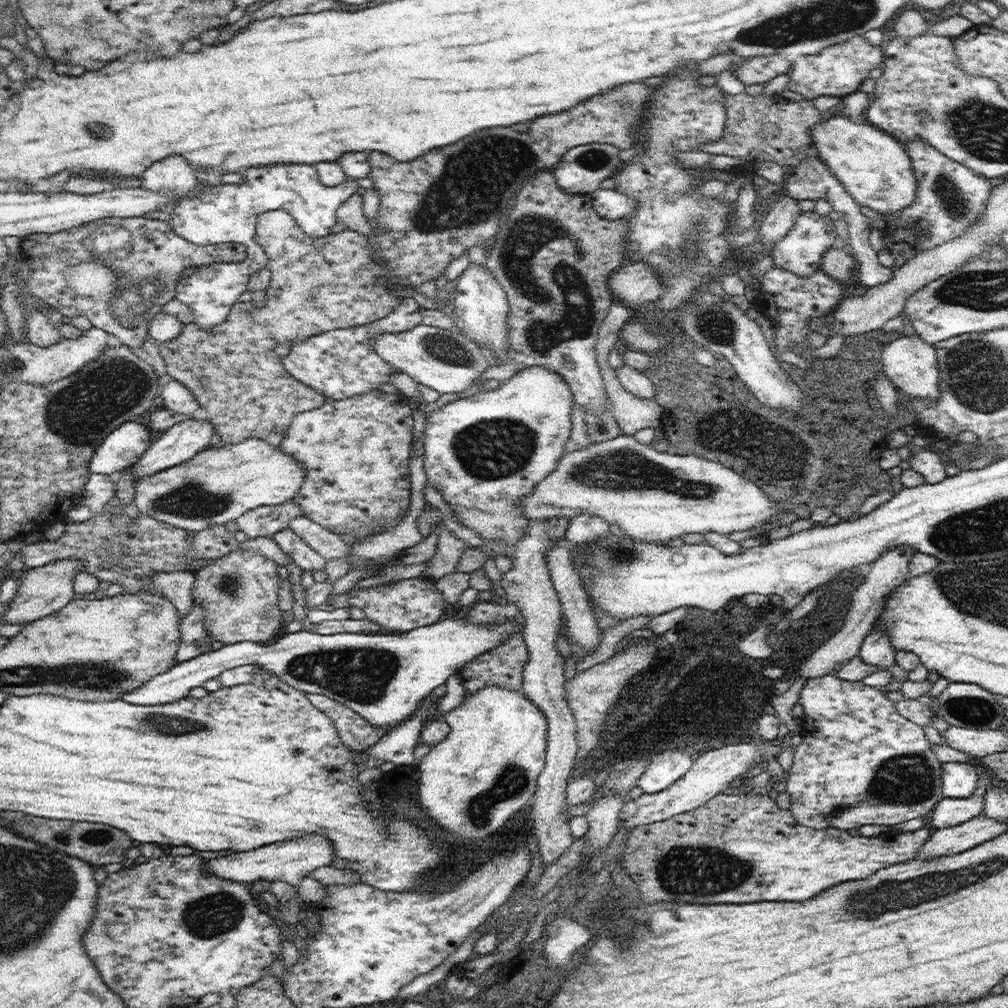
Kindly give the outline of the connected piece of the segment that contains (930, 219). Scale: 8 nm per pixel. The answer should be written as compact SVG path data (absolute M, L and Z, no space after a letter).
M923 138L909 140L904 145L914 169L917 193L910 206L895 212L895 214L890 214L890 217L895 220L896 225L894 227L891 226L884 236L887 237L886 247L892 253L895 255L897 253L903 254L905 260L909 260L923 250L932 250L945 242L958 238L962 233L966 233L970 229L970 225L974 225L974 222L979 220L985 213L986 203L995 181L979 175L971 170L971 168L948 158L937 148L928 144Z

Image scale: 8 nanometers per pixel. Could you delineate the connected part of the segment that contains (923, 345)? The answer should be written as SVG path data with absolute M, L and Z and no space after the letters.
M918 334L903 335L886 345L881 354L881 361L883 362L883 372L894 387L909 394L909 396L917 396L919 400L923 399L932 403L939 400L941 378L934 344L924 342Z

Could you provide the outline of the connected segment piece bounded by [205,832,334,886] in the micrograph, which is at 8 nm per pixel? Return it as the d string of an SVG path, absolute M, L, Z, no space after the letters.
M310 834L310 836L302 836L302 838L292 838L292 840L284 840L278 844L268 844L262 848L240 852L236 851L231 855L221 858L207 859L205 869L216 875L228 880L238 881L241 883L254 883L256 880L263 881L281 880L298 886L301 880L316 868L320 866L328 866L334 860L334 848L330 844L330 840L322 834Z

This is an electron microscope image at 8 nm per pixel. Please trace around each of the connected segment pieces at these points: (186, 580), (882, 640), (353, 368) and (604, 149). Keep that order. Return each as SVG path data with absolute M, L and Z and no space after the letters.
M191 571L159 572L153 576L153 586L174 604L181 618L192 608L194 581L195 573Z
M884 627L878 630L872 629L859 650L859 655L866 664L879 666L882 669L891 667L895 663L896 653L897 650Z
M402 298L392 313L370 324L337 328L304 340L292 341L290 353L281 357L281 361L294 378L321 392L329 400L342 400L378 389L380 384L389 382L390 375L396 370L374 352L371 340L380 333L404 332L417 327L421 323L422 311L423 308L415 300Z
M610 143L583 144L571 148L552 169L559 187L573 195L593 193L607 178L623 169L620 149Z

